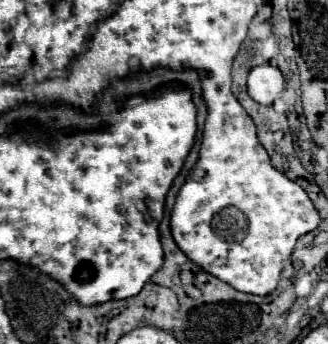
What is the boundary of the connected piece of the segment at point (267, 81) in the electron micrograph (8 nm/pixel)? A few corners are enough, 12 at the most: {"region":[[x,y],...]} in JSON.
{"region":[[273,64],[249,72],[247,92],[267,106],[281,94],[285,80]]}

